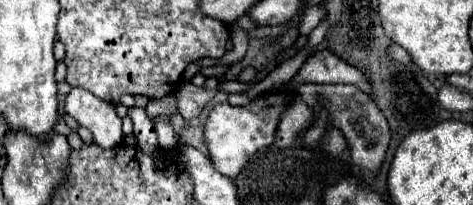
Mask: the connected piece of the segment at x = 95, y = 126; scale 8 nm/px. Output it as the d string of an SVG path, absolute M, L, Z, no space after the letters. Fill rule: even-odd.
M74 87L66 95L64 109L78 121L78 125L84 125L92 131L94 141L100 147L110 149L122 143L122 119L116 115L114 105L94 97L88 89Z

